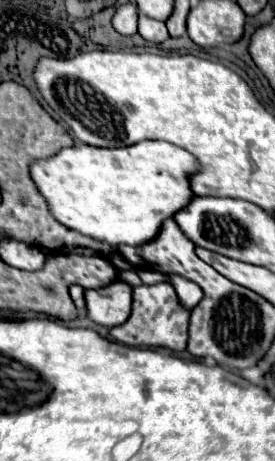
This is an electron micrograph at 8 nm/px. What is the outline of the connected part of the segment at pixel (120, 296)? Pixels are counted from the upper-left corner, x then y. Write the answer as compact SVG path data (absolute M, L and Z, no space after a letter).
M114 281L100 289L86 291L88 317L104 327L122 325L132 311L132 285L126 281Z

